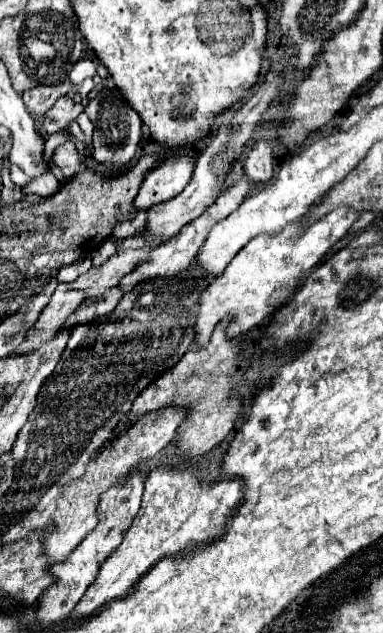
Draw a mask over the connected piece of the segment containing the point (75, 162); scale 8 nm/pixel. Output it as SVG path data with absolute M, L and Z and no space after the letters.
M66 141L66 143L58 145L58 147L54 149L52 161L54 161L56 167L60 167L60 171L62 171L66 177L72 177L74 173L78 173L78 167L84 169L84 163L82 163L78 151L74 149L74 143L72 143L72 141Z

